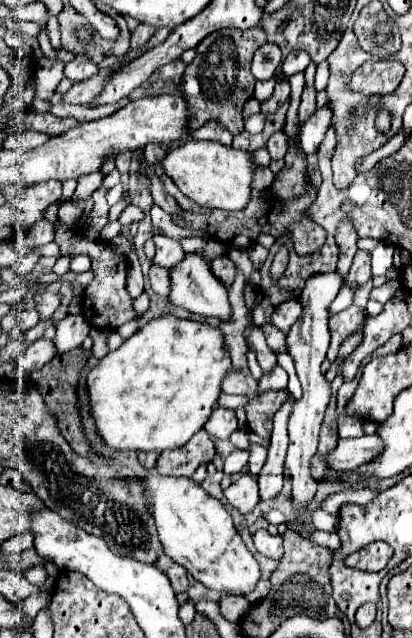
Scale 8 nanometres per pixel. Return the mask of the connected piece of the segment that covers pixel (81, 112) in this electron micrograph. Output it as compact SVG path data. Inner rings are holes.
M123 97L121 101L113 103L113 105L101 105L101 107L87 107L87 105L61 105L59 99L51 99L51 109L49 113L55 115L55 117L73 117L81 123L85 121L95 121L99 117L107 117L115 111L119 111L121 107L125 107L131 99Z

